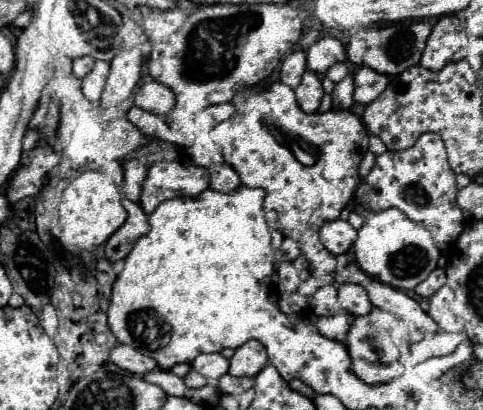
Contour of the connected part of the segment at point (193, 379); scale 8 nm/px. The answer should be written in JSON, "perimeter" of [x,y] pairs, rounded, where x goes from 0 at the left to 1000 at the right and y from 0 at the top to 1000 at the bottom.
{"perimeter":[[[391,898],[391,907],[379,917],[379,932],[391,946],[412,946],[412,941],[424,941],[429,937],[429,927],[412,907],[404,907],[404,898]]]}

